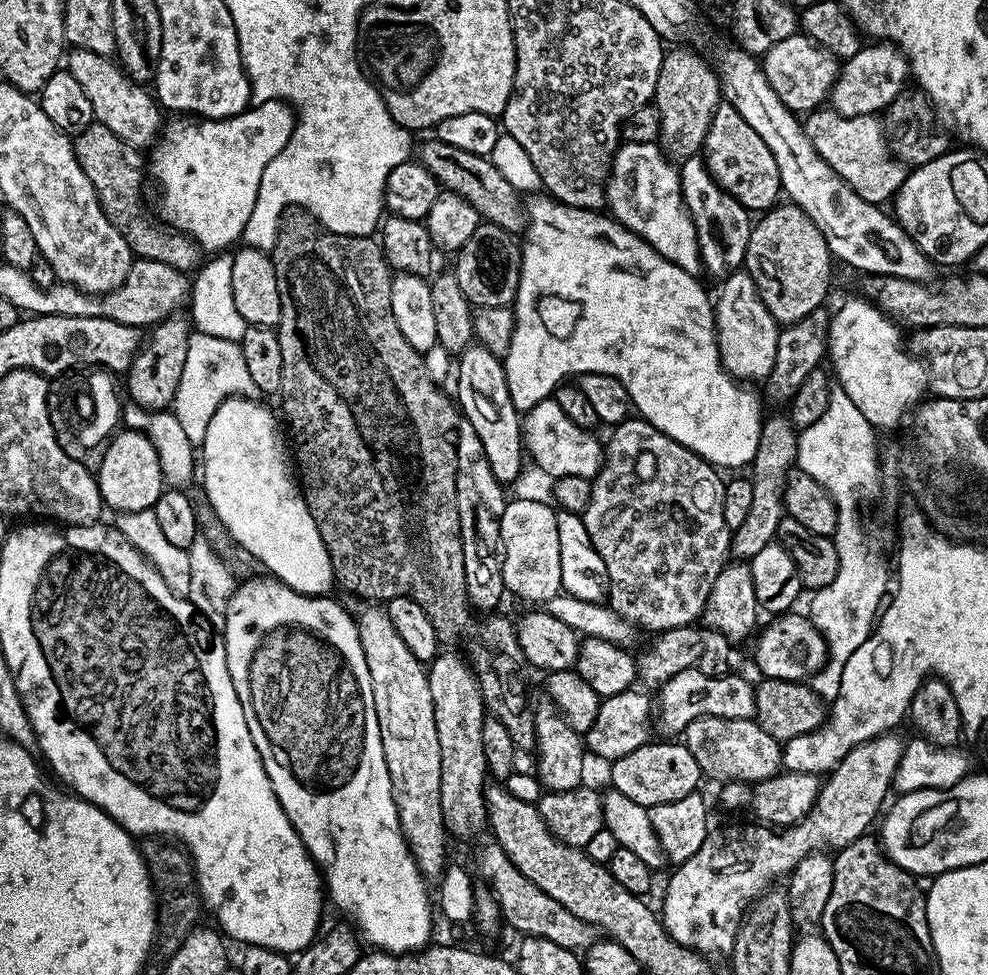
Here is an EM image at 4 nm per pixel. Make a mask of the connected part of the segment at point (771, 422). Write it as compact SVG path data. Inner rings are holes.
M787 415L772 416L760 426L758 450L750 465L750 479L754 486L754 499L750 515L742 526L734 529L730 536L730 552L737 561L750 562L758 550L777 539L780 523L786 515L786 489L788 478L797 467L799 435L796 425ZM736 555L736 556L735 556Z

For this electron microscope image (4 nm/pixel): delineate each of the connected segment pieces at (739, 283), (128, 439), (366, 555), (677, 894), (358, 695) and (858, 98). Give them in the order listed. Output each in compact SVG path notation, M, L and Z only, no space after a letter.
M747 270L733 272L723 281L724 289L720 292L720 300L715 301L716 309L716 341L720 346L720 360L728 373L737 381L767 381L770 370L774 370L774 356L778 354L778 338L781 325L766 308L766 302L760 297L754 278L750 278Z
M120 430L113 435L103 449L98 461L98 483L100 486L100 496L104 499L105 505L109 509L113 508L113 513L121 512L146 512L152 510L159 500L160 493L166 488L162 466L158 460L158 450L154 448L150 438L141 432L131 430Z
M293 207L285 211L281 219L280 229L270 255L278 278L278 294L282 298L282 318L278 325L278 335L282 346L282 378L284 379L282 397L284 396L285 417L283 416L283 419L286 424L288 419L289 426L296 431L294 460L298 465L298 480L302 485L304 500L308 504L310 514L318 526L318 534L322 534L322 542L330 554L333 577L339 583L341 580L350 591L365 596L368 599L365 601L368 602L387 602L396 596L408 596L411 600L417 600L426 610L430 622L436 627L438 639L442 642L464 640L465 646L468 647L467 659L472 669L476 671L476 677L480 683L485 709L499 718L506 726L506 730L510 730L510 738L514 738L517 749L535 749L536 721L530 704L528 708L528 688L524 685L526 661L524 651L520 649L520 643L516 637L513 621L508 621L504 616L496 616L500 614L492 614L489 615L492 617L485 624L476 624L475 618L472 617L474 615L472 602L468 599L464 551L460 537L460 511L456 501L456 434L462 423L462 416L450 396L448 401L447 394L443 392L445 389L427 372L425 357L418 350L414 350L414 346L410 346L406 338L402 338L402 330L398 330L398 322L394 322L392 309L394 272L388 267L388 259L384 257L381 241L372 236L347 236L332 232L329 228L325 228L312 213Z
M895 731L872 734L851 745L843 753L845 756L841 758L840 765L829 774L828 780L826 776L823 781L820 794L808 817L798 824L785 827L781 831L784 832L781 836L776 833L779 831L760 822L732 824L729 828L718 829L717 832L716 829L709 831L698 854L694 854L684 864L679 865L675 869L676 873L668 880L668 889L664 892L664 912L662 911L664 929L682 946L694 948L701 954L731 953L745 913L753 901L759 899L777 883L775 880L779 876L784 878L791 874L798 866L798 862L802 862L802 858L806 858L811 852L839 850L846 847L850 842L865 835L871 829L868 827L872 823L872 827L877 823L889 799L888 788L890 792L896 779L898 762L904 754L906 745L905 741L903 739L900 741L896 735Z
M263 575L257 580L246 581L244 585L241 583L235 589L222 627L222 639L226 646L226 666L230 670L230 678L234 682L238 702L242 702L242 710L246 714L246 726L250 726L250 738L254 738L254 746L262 758L262 766L274 786L274 794L282 810L286 810L294 830L302 838L304 845L308 847L313 862L322 873L326 896L331 907L333 904L334 907L341 908L353 920L351 923L358 929L359 935L365 941L368 939L372 943L373 949L393 954L418 952L431 941L428 939L432 936L434 900L431 895L428 897L429 881L424 879L420 868L416 865L415 858L412 857L412 852L408 849L408 843L398 818L390 782L390 770L386 766L386 754L382 750L382 734L378 726L372 679L366 664L366 654L362 650L357 621L353 613L351 616L338 601L332 600L333 598L307 596L286 586L281 580L271 575Z
M876 42L843 61L840 77L832 87L830 107L843 116L875 116L883 113L910 84L908 59L891 42Z

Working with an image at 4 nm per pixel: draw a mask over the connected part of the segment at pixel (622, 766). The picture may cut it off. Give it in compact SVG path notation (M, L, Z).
M656 743L644 744L638 750L611 761L610 764L612 768L611 787L617 792L626 794L626 798L638 802L646 809L666 802L674 802L678 798L686 798L691 792L701 787L699 784L702 769L698 762L694 762L694 754L690 754L690 750L684 743Z

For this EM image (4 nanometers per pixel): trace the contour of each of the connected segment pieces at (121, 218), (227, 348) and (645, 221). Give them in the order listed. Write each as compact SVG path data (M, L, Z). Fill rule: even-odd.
M93 123L86 130L75 133L74 147L76 157L86 174L90 178L90 186L100 199L102 210L106 218L126 238L133 257L154 262L166 262L166 266L174 266L174 270L185 274L192 274L202 264L202 249L200 245L175 228L169 228L159 219L148 217L144 209L144 172L146 176L146 160L142 157L141 149L130 146L114 134L114 130L106 130L106 126Z
M197 330L189 335L186 366L182 370L182 382L171 411L175 412L178 422L182 422L182 430L186 430L186 438L190 438L193 446L203 445L210 418L214 418L223 400L231 400L233 396L252 398L256 395L254 378L250 378L244 350L239 343L214 338Z
M621 143L616 157L612 160L612 173L608 175L606 189L606 208L613 220L617 220L624 228L641 236L662 258L674 262L682 270L696 274L701 271L700 247L696 237L696 227L688 207L684 205L684 191L680 185L680 170L672 160L664 154L659 143L638 144Z

